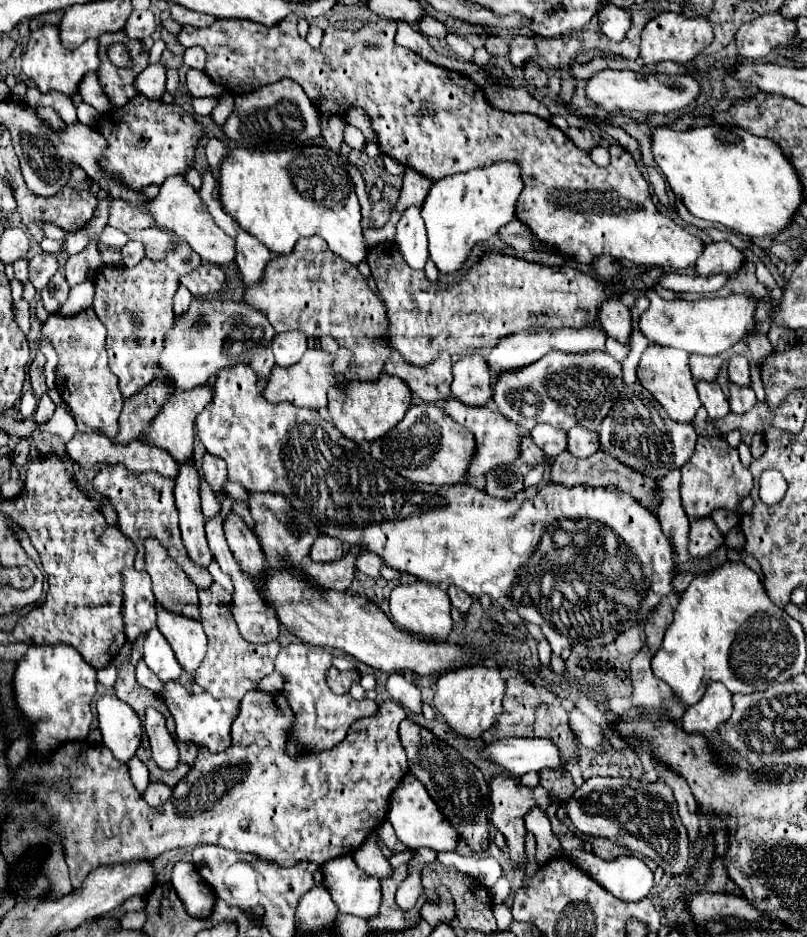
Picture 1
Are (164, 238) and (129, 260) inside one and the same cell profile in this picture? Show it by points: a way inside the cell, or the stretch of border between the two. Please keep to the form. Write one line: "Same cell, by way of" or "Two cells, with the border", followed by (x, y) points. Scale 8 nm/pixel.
Two cells, with the border (129, 240), (140, 241), (140, 243), (144, 244), (145, 258)

